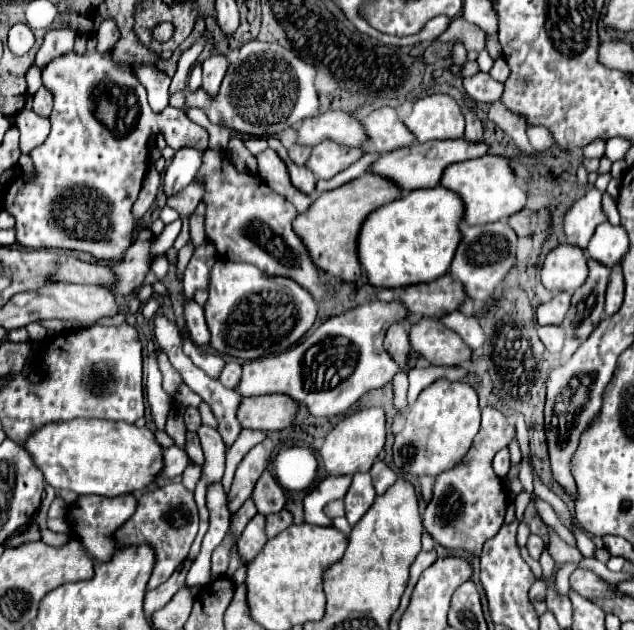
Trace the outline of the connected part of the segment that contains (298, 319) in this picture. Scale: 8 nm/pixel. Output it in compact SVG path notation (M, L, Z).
M218 260L210 274L210 290L208 290L208 302L204 306L204 312L206 312L206 324L212 332L212 338L210 338L212 348L232 358L254 360L254 358L284 352L290 346L294 346L314 326L316 302L314 298L310 298L306 290L302 290L290 278L266 276L252 264Z

